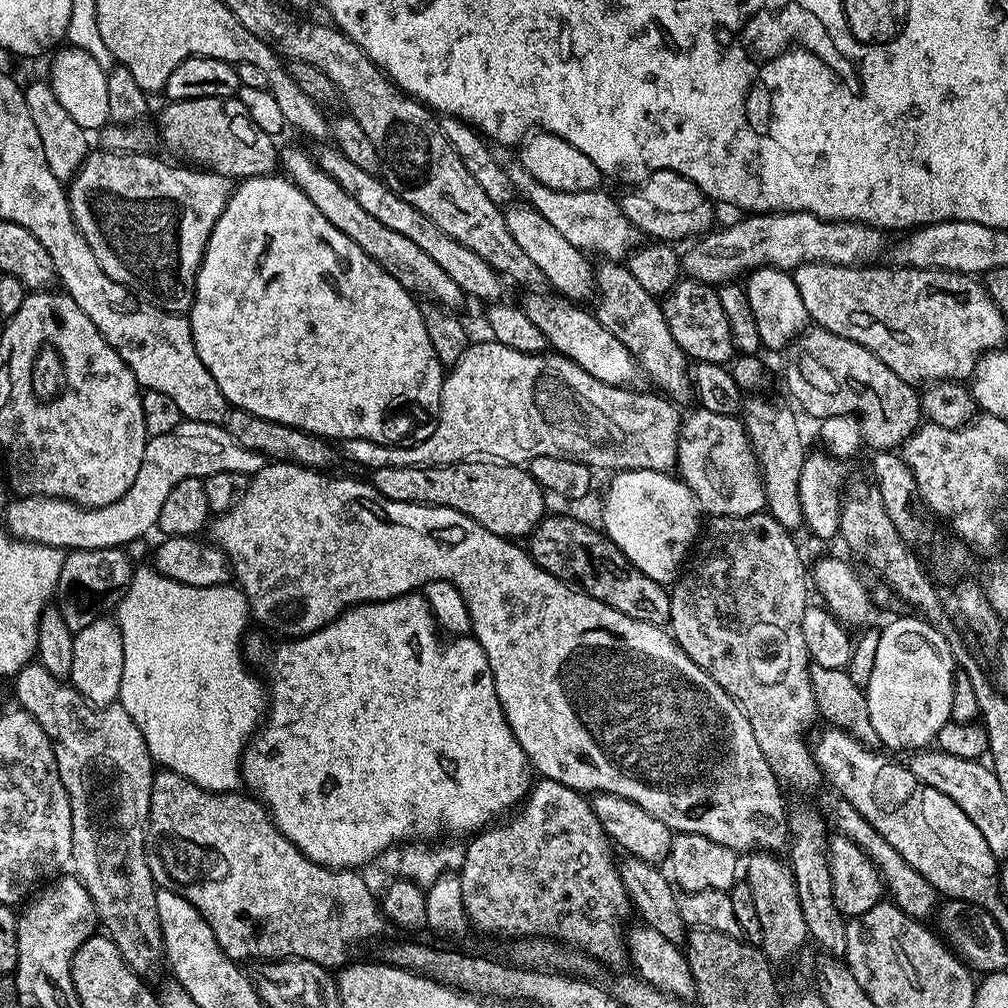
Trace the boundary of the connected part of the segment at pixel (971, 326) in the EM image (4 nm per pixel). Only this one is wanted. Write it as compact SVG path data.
M803 264L792 272L792 281L798 286L798 294L802 298L802 306L806 306L808 319L817 328L825 328L842 338L850 338L858 342L866 350L873 352L894 374L898 374L900 380L913 386L923 385L925 382L938 380L954 380L964 382L975 373L976 364L981 356L993 350L999 349L1004 340L1004 323L1006 317L1000 312L998 305L991 298L985 285L972 274L963 272L942 272L935 268L864 268L868 266L849 266L847 264Z

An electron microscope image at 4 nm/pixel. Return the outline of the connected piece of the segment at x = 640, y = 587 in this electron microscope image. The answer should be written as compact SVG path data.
M545 515L530 533L526 548L533 562L559 580L579 588L587 596L593 596L598 602L608 604L630 618L667 625L672 605L669 589L654 582L654 578L646 578L646 574L635 568L626 554L622 554L622 550L618 550L616 543L604 535L603 531L596 529L595 532L590 525L564 515Z

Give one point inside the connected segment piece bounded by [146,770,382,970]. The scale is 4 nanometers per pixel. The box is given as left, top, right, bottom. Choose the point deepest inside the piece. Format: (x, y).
(265, 901)

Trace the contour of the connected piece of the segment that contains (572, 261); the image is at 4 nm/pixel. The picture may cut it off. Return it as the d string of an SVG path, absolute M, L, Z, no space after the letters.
M531 206L516 207L507 209L504 221L510 234L514 234L514 242L518 242L530 262L534 262L534 266L542 270L545 281L549 285L553 284L556 287L553 289L559 295L576 302L584 302L591 292L593 295L594 268L588 265L589 257L566 242L566 238L562 238L562 234L558 234L558 230L554 230L554 226L550 226L550 222L546 222L546 218L542 218L542 214L538 214Z

